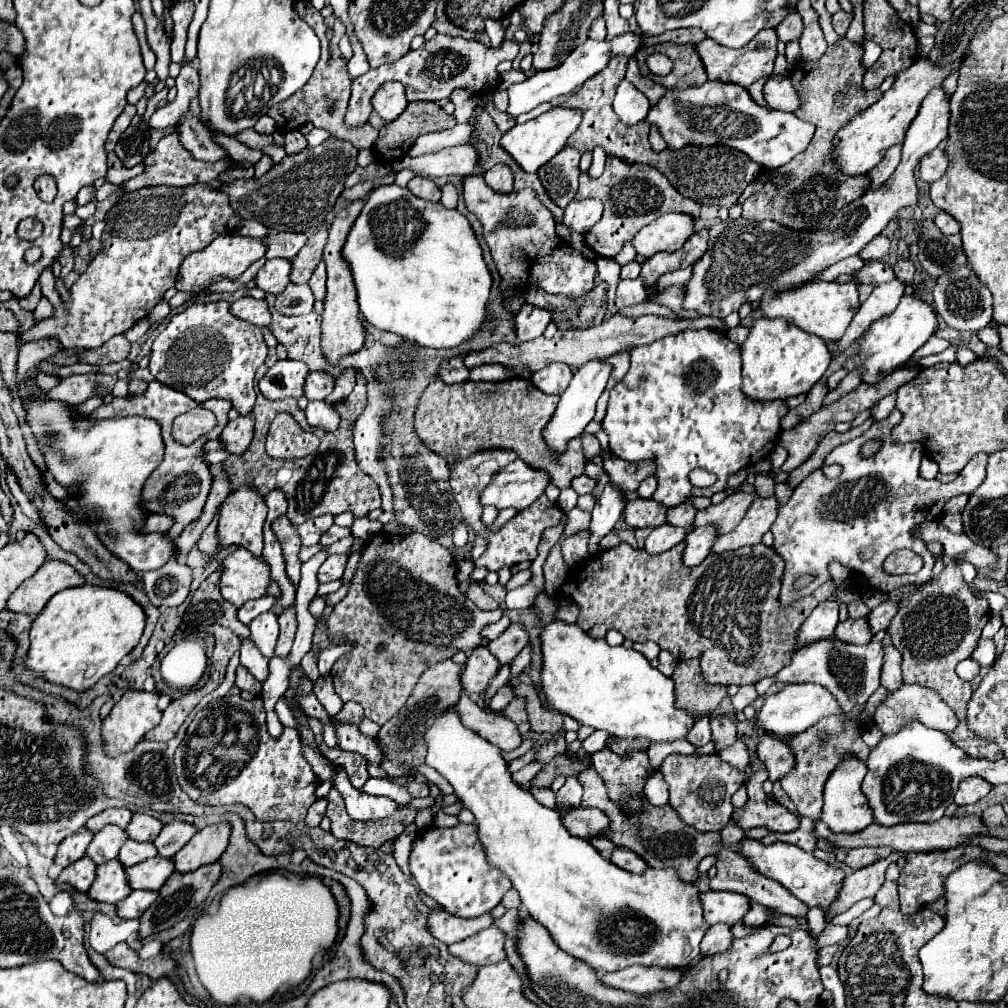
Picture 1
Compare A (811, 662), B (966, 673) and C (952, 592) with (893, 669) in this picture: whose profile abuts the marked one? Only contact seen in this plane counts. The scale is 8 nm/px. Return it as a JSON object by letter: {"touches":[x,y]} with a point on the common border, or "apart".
{"A":{"touches":[881,666]},"B":"apart","C":{"touches":[901,660]}}

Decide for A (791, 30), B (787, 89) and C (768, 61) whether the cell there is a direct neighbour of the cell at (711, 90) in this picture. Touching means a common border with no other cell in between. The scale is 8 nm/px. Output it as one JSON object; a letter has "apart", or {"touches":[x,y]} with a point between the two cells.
{"A":"apart","B":{"touches":[779,109]},"C":{"touches":[728,81]}}

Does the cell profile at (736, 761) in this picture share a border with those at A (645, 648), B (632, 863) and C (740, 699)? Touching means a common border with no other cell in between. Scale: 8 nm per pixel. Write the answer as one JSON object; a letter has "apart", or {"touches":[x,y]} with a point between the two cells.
{"A":"apart","B":"apart","C":"apart"}

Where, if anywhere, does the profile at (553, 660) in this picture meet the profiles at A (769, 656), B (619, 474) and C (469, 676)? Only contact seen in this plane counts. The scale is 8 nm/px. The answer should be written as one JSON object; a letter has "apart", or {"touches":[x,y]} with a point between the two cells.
{"A":{"touches":[581,627]},"B":"apart","C":"apart"}

